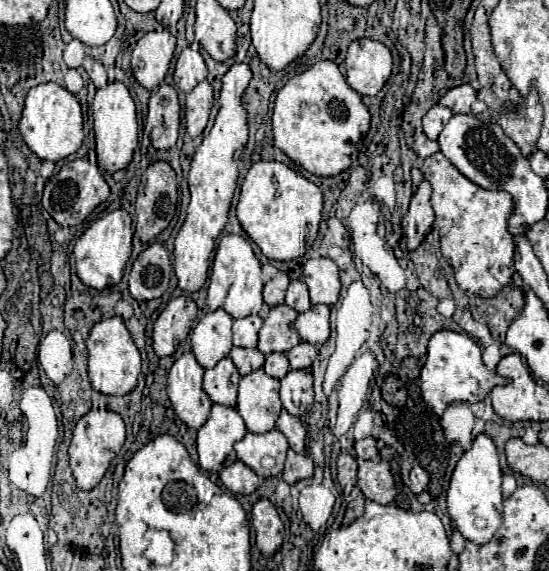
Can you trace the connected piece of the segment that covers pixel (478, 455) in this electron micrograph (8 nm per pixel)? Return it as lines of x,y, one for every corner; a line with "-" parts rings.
478,435
472,447
460,457
452,481
448,487
448,513
452,525
464,535
464,539
484,545
492,539
502,523
502,471
498,465
498,453
488,435

